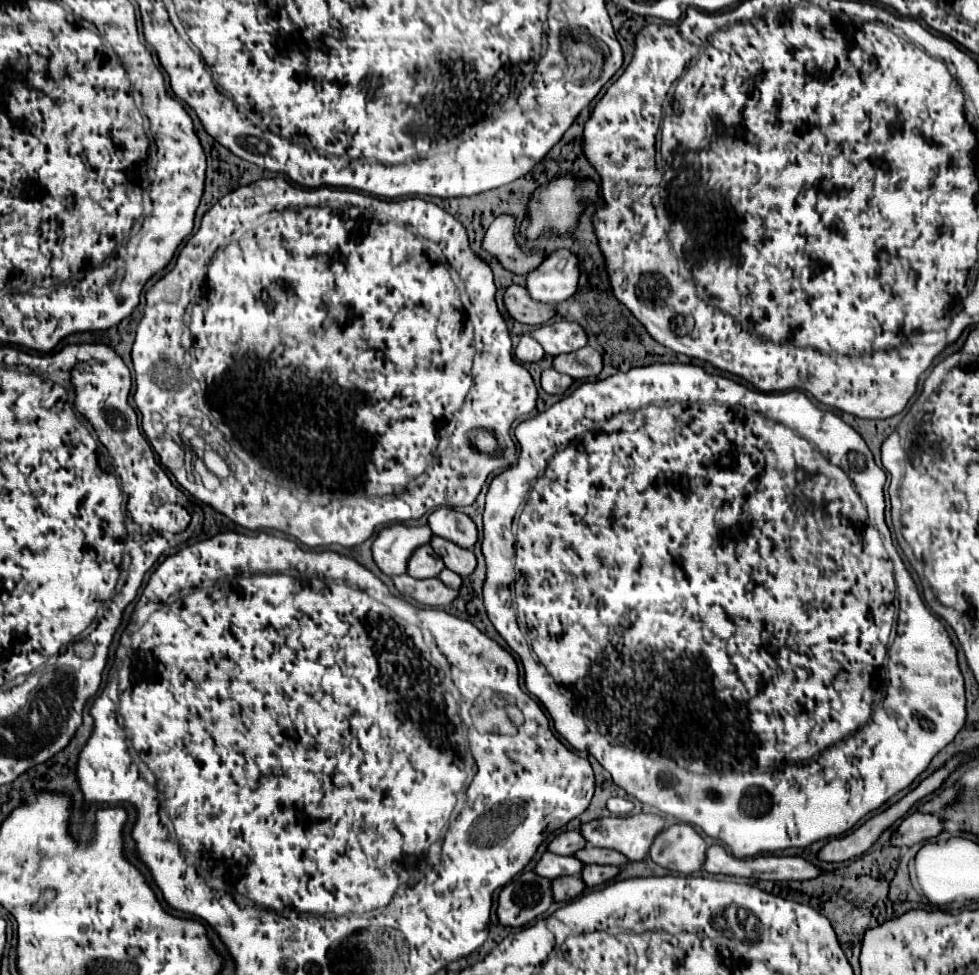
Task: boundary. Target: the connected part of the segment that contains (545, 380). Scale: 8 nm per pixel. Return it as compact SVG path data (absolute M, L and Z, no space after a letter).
M547 369L541 375L541 387L551 395L563 395L571 387L571 383L573 383L571 377L557 373L555 369Z

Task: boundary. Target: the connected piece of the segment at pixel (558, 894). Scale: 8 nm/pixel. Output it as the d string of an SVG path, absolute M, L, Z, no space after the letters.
M557 877L553 879L553 899L555 901L573 901L585 891L583 879L577 877Z

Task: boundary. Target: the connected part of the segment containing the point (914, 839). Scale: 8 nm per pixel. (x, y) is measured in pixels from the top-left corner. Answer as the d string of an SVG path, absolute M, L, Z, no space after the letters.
M911 813L899 829L891 837L891 845L895 847L911 847L915 843L937 837L943 831L943 819L931 813Z

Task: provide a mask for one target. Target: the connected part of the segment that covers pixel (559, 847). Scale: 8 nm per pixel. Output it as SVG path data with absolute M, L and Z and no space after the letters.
M567 831L557 835L551 843L549 843L549 851L559 853L559 855L575 855L577 851L581 851L587 845L585 837L579 835L579 831Z

